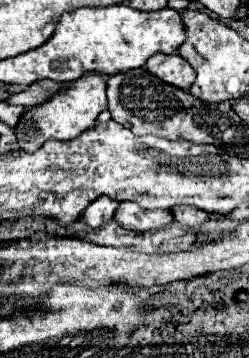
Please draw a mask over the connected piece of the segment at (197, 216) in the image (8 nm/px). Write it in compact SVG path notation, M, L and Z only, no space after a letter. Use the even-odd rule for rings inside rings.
M185 204L171 208L171 212L173 212L175 220L179 224L187 226L187 228L199 228L199 226L203 226L209 220L207 212L203 212L199 208L193 208L193 206L185 206Z

